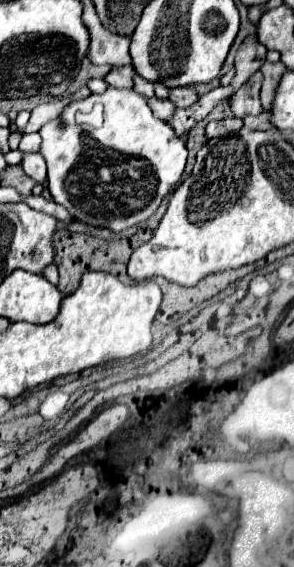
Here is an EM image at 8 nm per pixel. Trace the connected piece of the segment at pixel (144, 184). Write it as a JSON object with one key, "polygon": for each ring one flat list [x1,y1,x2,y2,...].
{"polygon":[[107,87,101,95,89,95,83,101,69,103,57,119,39,129,39,135,43,139,39,153,47,161,47,187,53,201,63,205,73,219,113,233,147,221,163,197,179,183,187,161,185,141,165,121,153,117,145,97,133,89]]}

